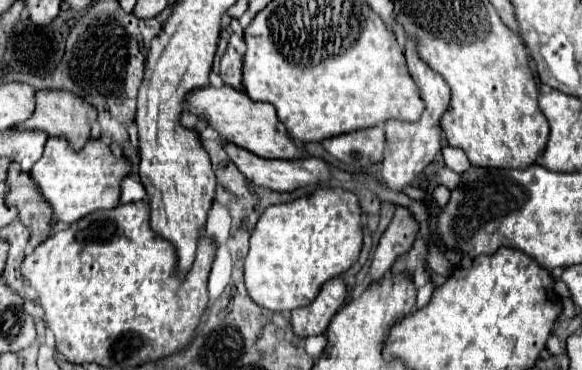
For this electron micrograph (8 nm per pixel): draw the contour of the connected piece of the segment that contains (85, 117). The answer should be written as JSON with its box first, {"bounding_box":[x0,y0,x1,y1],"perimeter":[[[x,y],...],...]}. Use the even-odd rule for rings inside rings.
{"bounding_box":[18,89,96,149],"perimeter":[[[42,89],[36,93],[36,111],[32,113],[30,119],[26,119],[24,123],[18,125],[18,129],[42,129],[48,133],[48,137],[60,137],[66,135],[66,139],[80,149],[88,137],[90,137],[90,129],[92,123],[96,121],[96,107],[86,103],[82,97],[78,97],[72,91],[56,91],[56,89]]]}

